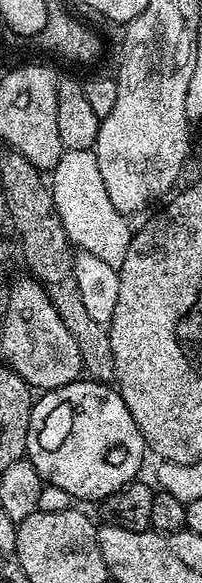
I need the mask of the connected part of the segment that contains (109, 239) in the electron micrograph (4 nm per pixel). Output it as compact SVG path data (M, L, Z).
M64 150L57 167L51 171L49 188L69 243L117 269L124 262L133 231L109 200L94 150Z

